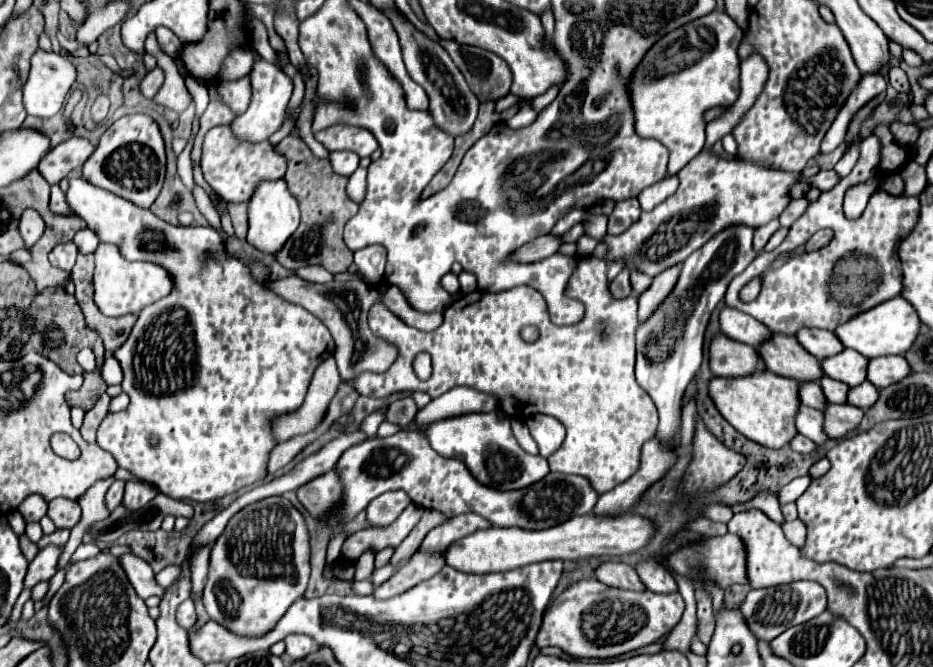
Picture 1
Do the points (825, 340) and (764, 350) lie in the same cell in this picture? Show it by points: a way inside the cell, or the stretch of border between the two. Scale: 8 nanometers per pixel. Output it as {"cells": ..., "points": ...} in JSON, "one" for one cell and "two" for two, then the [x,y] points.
{"cells":"two","points":[[796,336],[799,340],[799,343],[807,351],[809,351],[811,355],[814,355],[815,357],[817,357],[817,359],[820,360]]}

